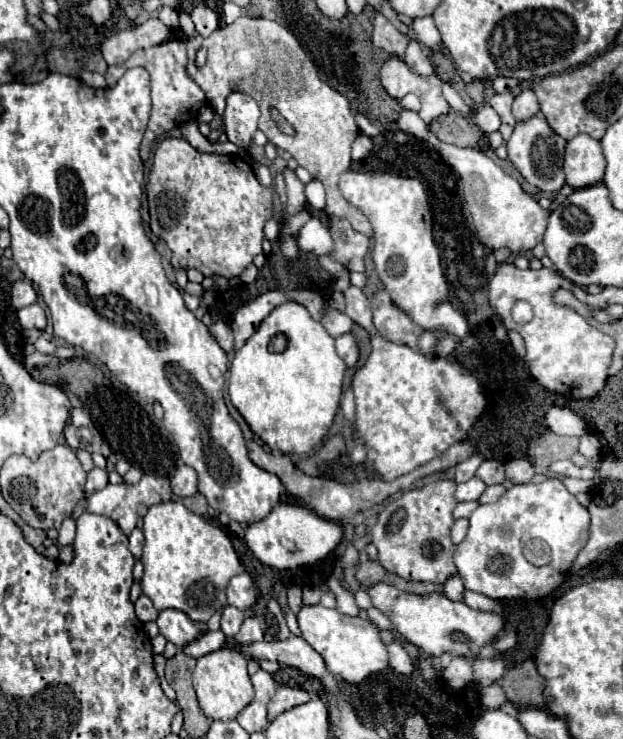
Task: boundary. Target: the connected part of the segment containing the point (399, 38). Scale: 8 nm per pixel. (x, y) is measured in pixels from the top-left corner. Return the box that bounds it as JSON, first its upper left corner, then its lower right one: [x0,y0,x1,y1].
[372,12,408,56]

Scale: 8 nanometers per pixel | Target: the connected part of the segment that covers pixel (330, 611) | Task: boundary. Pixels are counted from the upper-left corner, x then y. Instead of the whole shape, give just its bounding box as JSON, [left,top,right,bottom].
[296,604,388,684]

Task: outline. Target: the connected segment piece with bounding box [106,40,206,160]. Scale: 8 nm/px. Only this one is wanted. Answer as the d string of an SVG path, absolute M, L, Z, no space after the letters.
M170 40L166 44L158 44L158 46L152 46L148 50L136 50L128 58L128 62L122 62L120 66L108 68L108 74L106 74L108 86L114 86L120 80L120 76L124 74L124 70L134 68L134 66L142 66L152 74L150 76L150 82L152 82L152 116L150 116L150 124L144 132L144 140L140 146L142 160L148 160L154 140L158 140L162 134L170 132L172 128L178 128L184 122L194 120L198 116L198 110L206 104L206 96L200 90L200 86L196 86L196 82L192 82L192 78L188 78L186 64L188 64L186 44L182 40Z

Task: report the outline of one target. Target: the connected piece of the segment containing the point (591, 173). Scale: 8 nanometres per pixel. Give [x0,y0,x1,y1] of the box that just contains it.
[564,134,606,188]

